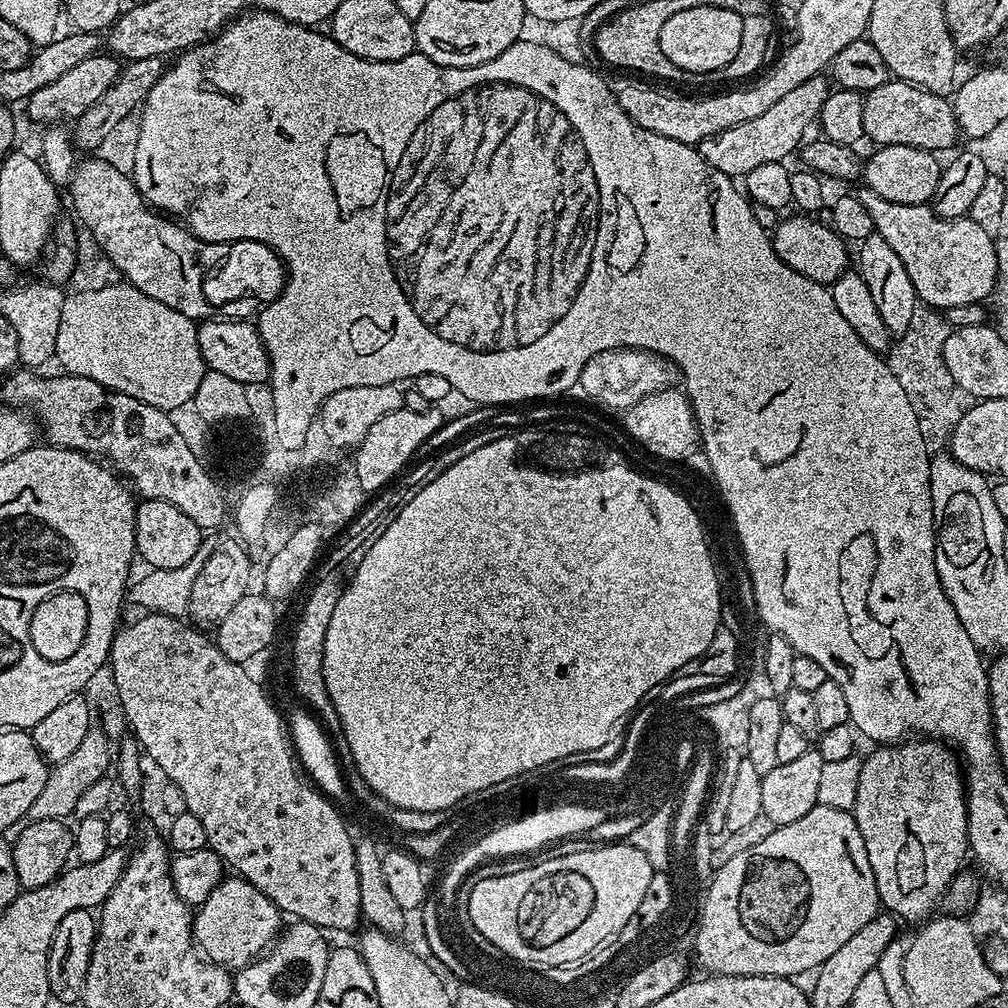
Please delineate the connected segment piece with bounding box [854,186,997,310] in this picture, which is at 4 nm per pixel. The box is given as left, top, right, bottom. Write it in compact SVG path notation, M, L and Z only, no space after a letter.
M867 186L855 189L854 195L874 218L875 232L902 258L910 282L929 309L947 310L976 306L979 300L993 295L996 287L996 241L987 227L971 218L943 220L928 204L886 202Z

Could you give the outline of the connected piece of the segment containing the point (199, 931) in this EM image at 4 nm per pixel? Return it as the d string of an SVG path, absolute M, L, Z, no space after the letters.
M225 878L210 894L210 898L195 909L192 934L199 951L213 964L239 970L271 948L272 941L282 931L280 919L282 913L276 904L249 880Z

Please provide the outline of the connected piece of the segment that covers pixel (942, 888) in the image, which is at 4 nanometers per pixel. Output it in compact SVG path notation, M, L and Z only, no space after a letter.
M924 738L876 746L871 750L868 757L861 759L858 794L850 811L862 834L862 842L866 842L866 858L870 858L870 870L874 870L881 905L901 921L923 921L933 915L932 907L941 903L950 882L965 867L964 856L966 860L970 852L968 797L962 764L951 747Z

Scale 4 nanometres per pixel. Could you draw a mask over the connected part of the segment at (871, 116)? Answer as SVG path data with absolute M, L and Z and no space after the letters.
M889 78L882 86L870 90L864 96L862 122L865 137L876 146L901 144L937 154L943 153L943 148L957 147L956 112L951 103L944 96L904 80Z

